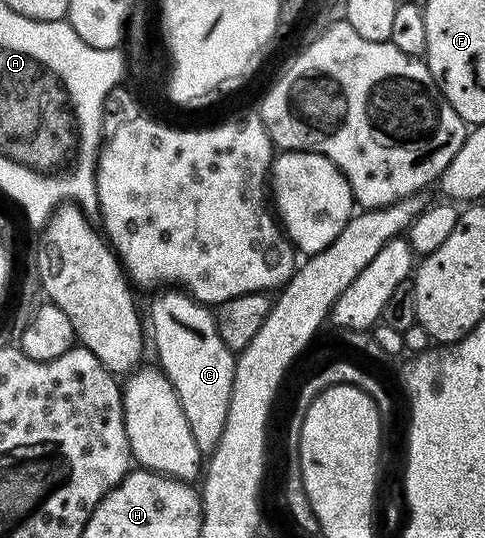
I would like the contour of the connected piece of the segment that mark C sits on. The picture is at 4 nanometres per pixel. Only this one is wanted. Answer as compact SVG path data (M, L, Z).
M174 289L159 295L162 296L150 307L150 319L148 315L149 330L151 327L155 335L157 366L176 389L176 397L180 397L180 409L184 409L188 429L192 429L192 441L203 453L209 453L220 441L220 433L224 433L236 355L224 345L207 304Z

